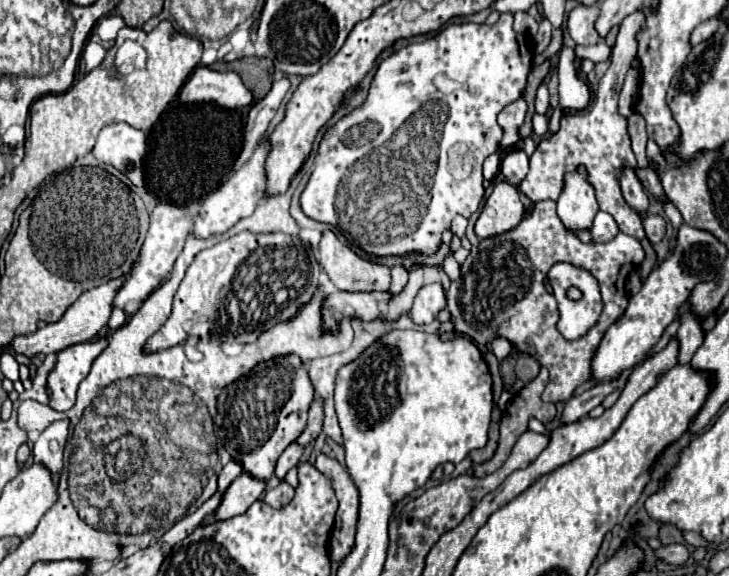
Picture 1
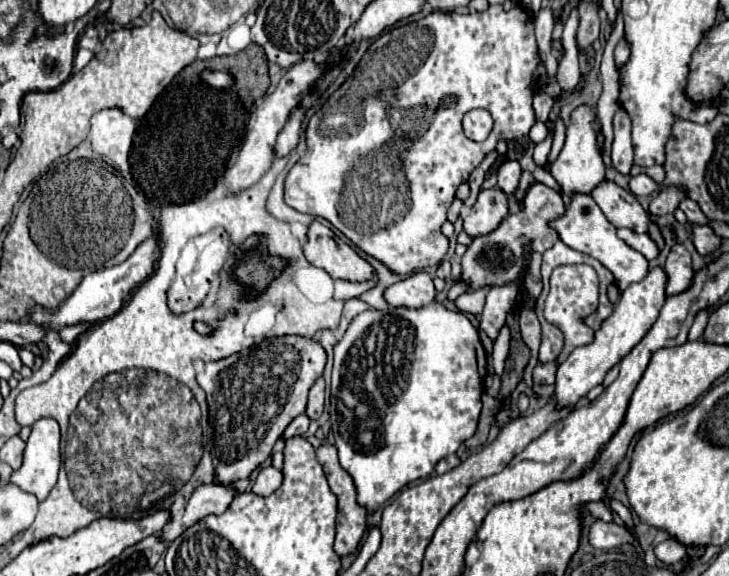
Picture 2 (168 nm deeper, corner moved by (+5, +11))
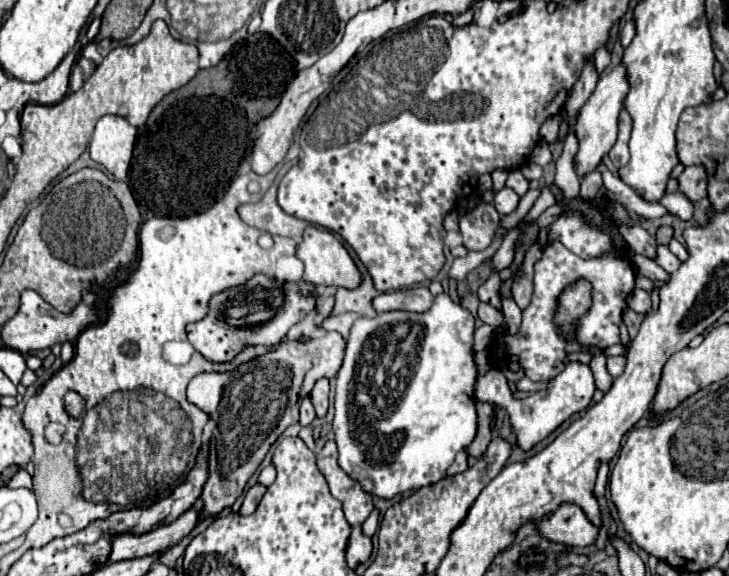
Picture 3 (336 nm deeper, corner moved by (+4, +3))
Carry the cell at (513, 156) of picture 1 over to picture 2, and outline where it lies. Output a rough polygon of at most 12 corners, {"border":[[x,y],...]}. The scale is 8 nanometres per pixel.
{"border":[[515,160],[501,162],[499,188],[509,196],[519,186],[521,166]]}

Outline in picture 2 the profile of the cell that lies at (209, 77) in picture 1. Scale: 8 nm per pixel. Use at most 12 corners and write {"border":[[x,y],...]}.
{"border":[[203,72],[201,78],[213,88],[229,88],[227,72]]}

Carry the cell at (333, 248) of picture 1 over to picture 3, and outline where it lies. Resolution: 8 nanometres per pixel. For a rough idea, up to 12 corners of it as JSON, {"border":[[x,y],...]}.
{"border":[[308,226],[296,256],[304,280],[358,288],[362,276],[328,230]]}

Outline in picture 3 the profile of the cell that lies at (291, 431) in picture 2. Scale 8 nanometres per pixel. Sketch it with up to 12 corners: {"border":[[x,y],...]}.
{"border":[[310,398],[300,404],[300,426],[310,426],[316,414]]}

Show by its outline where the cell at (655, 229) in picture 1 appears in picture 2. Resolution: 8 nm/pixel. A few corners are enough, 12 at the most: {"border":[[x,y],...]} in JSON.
{"border":[[663,186],[651,200],[653,216],[673,214],[679,200],[687,198],[683,188]]}

